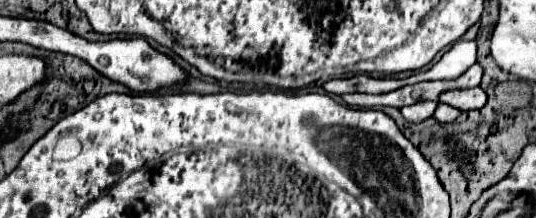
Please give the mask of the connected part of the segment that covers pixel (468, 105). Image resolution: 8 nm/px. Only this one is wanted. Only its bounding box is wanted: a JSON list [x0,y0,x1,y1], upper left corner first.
[440,87,486,111]

